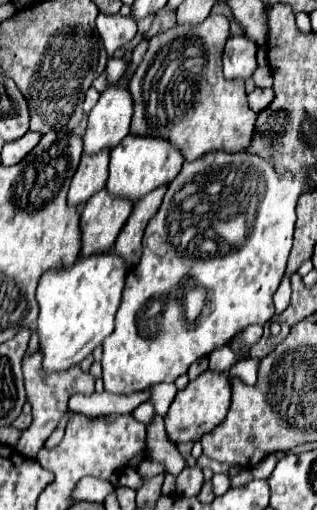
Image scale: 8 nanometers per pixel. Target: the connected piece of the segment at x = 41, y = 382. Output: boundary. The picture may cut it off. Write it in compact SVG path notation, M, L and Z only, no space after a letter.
M35 352L33 356L23 360L23 376L25 376L25 390L27 390L27 400L33 406L33 424L21 432L21 438L17 442L17 452L23 454L25 458L35 458L37 452L45 446L45 440L51 436L51 432L57 428L59 420L65 416L67 412L67 400L81 392L81 394L93 394L95 388L95 378L87 372L83 372L79 366L69 368L67 372L57 372L57 374L47 374L41 368L41 356L39 352Z

